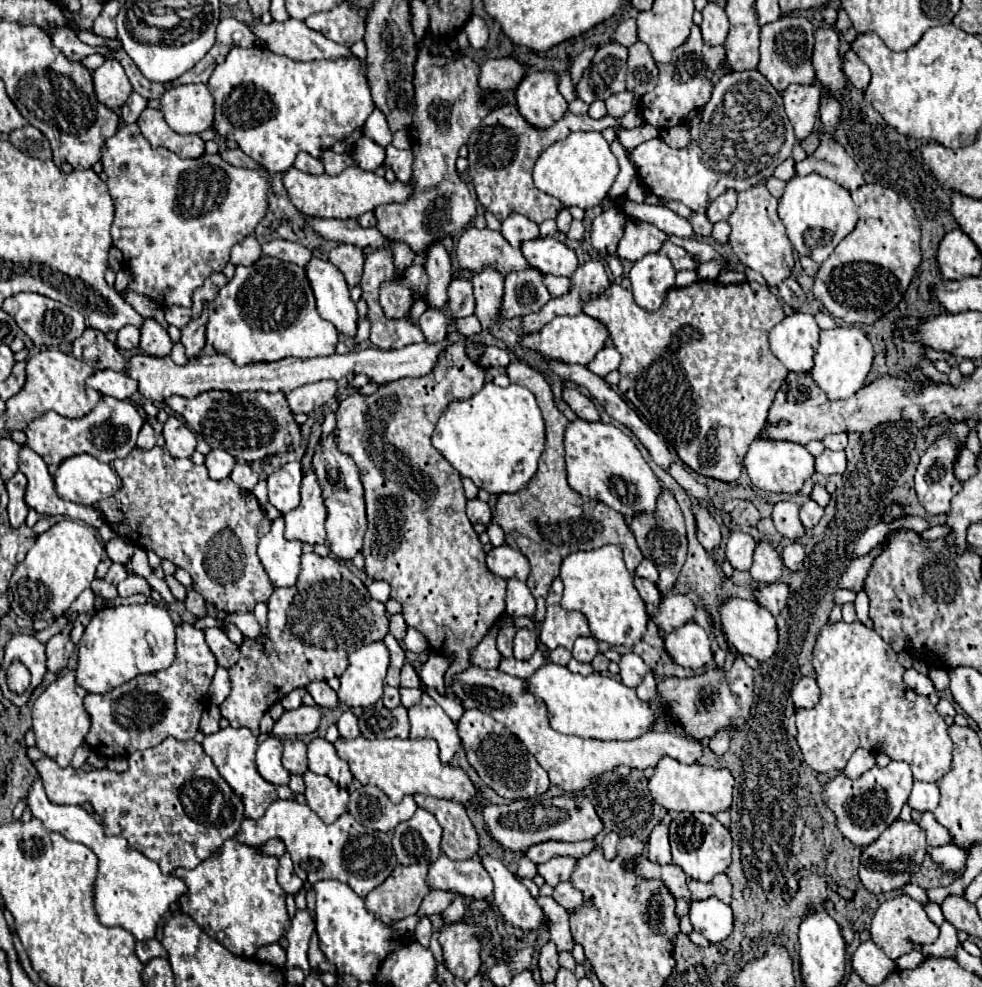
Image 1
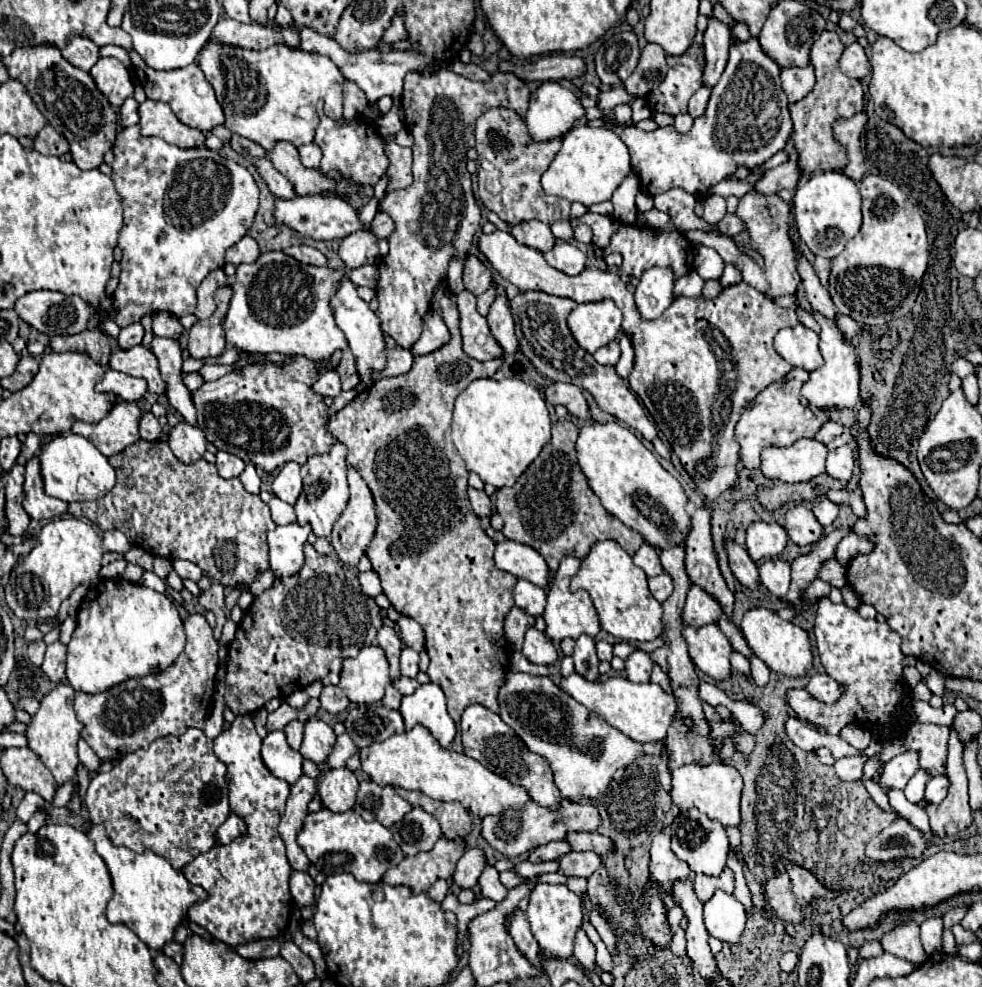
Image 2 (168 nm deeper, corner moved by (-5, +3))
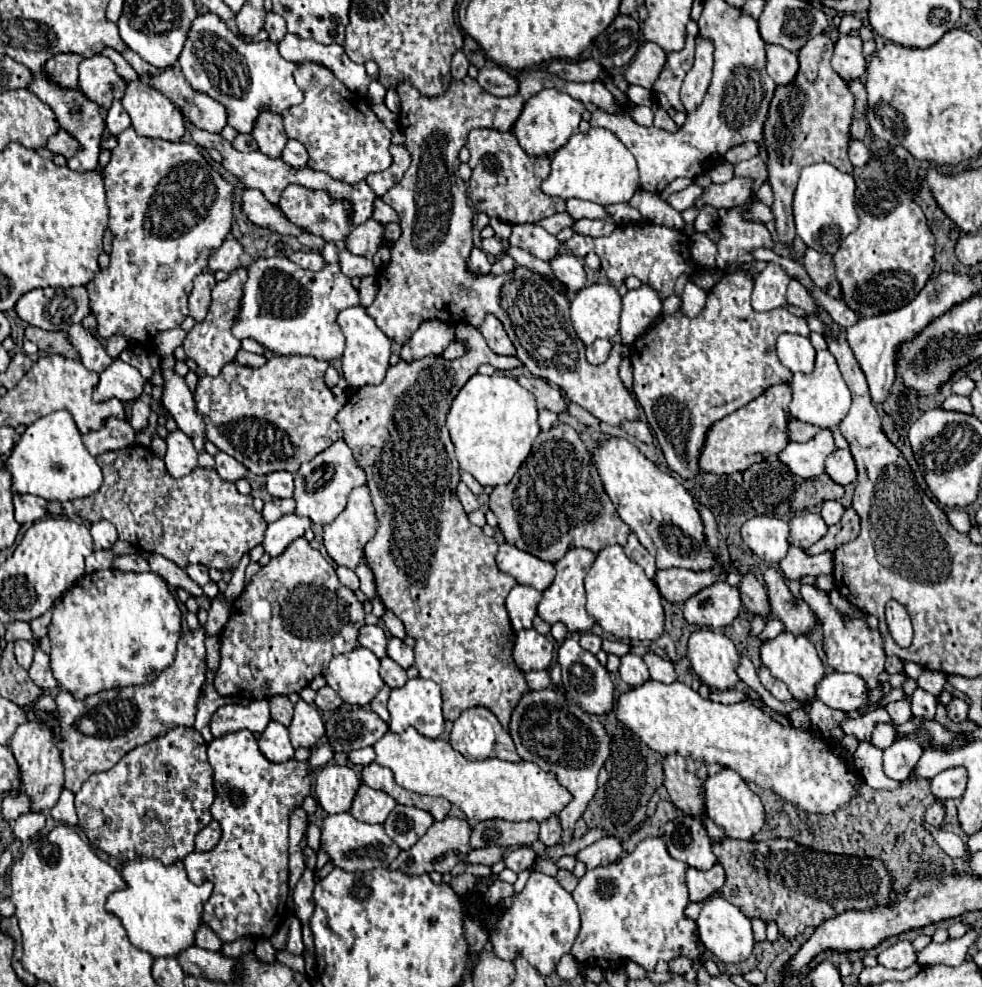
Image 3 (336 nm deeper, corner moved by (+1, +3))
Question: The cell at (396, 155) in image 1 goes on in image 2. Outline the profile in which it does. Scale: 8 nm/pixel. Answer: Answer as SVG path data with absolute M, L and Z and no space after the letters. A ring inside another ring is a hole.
M393 138L387 140L385 144L385 154L389 158L389 168L387 168L387 178L389 178L389 186L387 190L399 190L399 188L407 188L413 182L411 176L411 148L403 148L399 144L395 144Z

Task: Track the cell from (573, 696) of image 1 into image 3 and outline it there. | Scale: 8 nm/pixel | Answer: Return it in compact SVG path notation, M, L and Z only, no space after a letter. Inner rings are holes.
M649 680L647 684L633 688L627 694L617 698L617 718L629 730L633 730L641 740L655 752L667 754L681 754L693 760L701 760L707 764L719 764L723 768L731 768L741 774L743 780L755 782L761 788L773 790L779 798L795 804L797 808L813 814L833 814L835 810L847 806L853 796L857 796L857 784L863 784L863 778L855 772L853 764L835 756L829 742L825 742L819 734L811 734L809 728L795 726L789 720L789 726L773 720L767 712L755 706L751 700L741 700L733 704L721 704L707 698L701 698L693 688L685 686L683 682L663 684Z

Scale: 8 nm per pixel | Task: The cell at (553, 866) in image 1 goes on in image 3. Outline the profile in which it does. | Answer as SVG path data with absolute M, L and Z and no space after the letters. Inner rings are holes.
M607 836L607 838L597 840L595 844L587 846L585 850L581 850L577 854L577 860L585 862L587 870L591 870L591 868L597 868L597 866L603 866L603 864L617 862L621 852L623 852L621 840L615 838L615 836Z

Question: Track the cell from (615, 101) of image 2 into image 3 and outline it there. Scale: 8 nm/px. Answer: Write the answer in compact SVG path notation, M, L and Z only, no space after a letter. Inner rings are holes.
M629 86L627 90L627 96L633 104L637 106L653 106L655 104L655 96L651 90L647 88L641 88L641 86Z

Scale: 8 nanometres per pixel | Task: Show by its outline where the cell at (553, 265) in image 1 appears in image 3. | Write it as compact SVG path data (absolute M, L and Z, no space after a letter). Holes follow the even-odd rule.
M557 254L551 260L551 268L553 274L573 292L581 290L585 286L585 270L583 270L583 262L579 258L575 258L573 254Z

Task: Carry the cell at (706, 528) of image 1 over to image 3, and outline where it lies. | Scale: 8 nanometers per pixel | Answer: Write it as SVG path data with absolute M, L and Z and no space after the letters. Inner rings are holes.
M753 574L743 576L739 588L743 592L743 604L751 614L755 614L755 616L769 616L771 614L767 590L763 584L757 582L757 578Z

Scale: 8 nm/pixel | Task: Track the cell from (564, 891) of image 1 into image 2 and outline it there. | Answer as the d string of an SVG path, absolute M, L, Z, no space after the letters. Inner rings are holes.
M579 928L577 936L575 936L575 950L573 956L579 960L579 964L587 970L593 970L595 966L595 946L589 942L587 934L583 928Z

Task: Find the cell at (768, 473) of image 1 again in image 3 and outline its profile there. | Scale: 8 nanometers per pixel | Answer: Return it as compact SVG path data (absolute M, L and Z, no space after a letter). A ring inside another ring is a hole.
M821 430L805 444L789 442L787 448L779 454L779 460L783 460L789 470L801 478L815 478L825 472L825 458L835 450L837 448L831 430Z

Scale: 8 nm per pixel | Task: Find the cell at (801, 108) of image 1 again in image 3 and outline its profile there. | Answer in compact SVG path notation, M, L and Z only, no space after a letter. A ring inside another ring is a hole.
M767 44L765 54L767 54L767 74L775 80L775 84L789 84L795 78L795 72L799 70L797 54L777 44Z

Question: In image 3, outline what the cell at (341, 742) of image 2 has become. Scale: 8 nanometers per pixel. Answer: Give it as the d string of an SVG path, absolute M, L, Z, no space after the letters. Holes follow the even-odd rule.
M325 744L325 746L321 746L321 748L319 748L315 754L311 754L311 760L309 760L311 770L325 766L325 764L327 764L331 758L333 758L333 750L331 750L331 748L327 748L327 744Z

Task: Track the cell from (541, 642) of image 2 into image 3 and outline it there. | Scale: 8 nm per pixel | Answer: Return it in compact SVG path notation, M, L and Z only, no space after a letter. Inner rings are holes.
M519 630L515 634L513 658L523 672L547 670L553 660L553 644L537 630Z

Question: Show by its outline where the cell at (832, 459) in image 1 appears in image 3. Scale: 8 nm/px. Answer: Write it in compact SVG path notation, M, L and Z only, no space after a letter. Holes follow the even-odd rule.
M837 450L827 458L827 474L841 486L847 486L857 478L857 466L849 450Z

